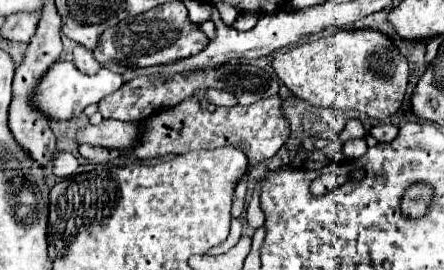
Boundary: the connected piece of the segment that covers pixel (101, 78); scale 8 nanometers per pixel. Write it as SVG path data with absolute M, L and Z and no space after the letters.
M56 60L36 84L36 92L32 94L32 106L36 106L36 110L42 112L48 120L70 120L78 116L86 106L98 104L106 94L116 92L116 88L120 88L122 84L122 76L108 68L100 68L96 76L86 76L72 62Z

